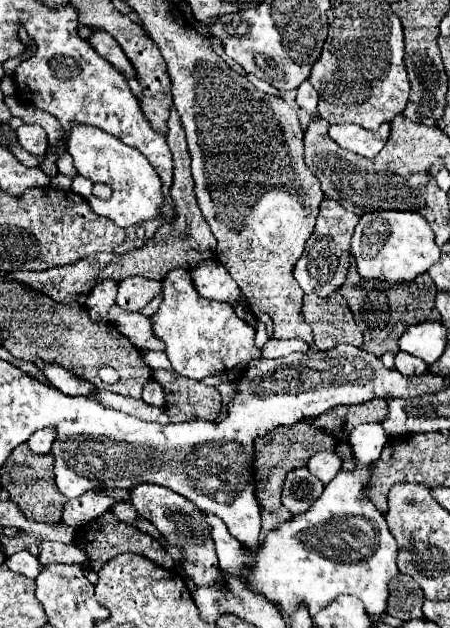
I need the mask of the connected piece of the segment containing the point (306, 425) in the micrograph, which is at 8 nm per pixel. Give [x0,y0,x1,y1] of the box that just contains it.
[255,421,335,511]

